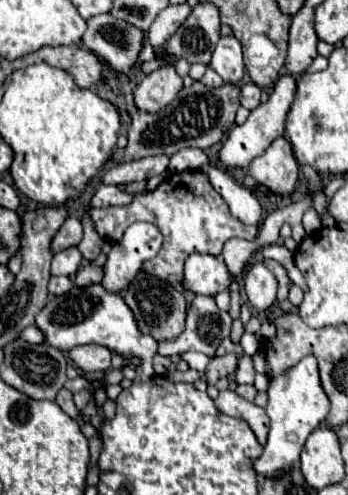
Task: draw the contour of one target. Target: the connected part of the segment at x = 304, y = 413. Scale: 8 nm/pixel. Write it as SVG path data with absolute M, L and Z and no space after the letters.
M311 355L301 359L287 373L279 377L271 377L267 393L269 393L269 405L265 411L271 419L271 429L263 453L253 461L253 469L263 479L279 479L281 475L289 473L293 465L299 461L299 453L305 445L305 439L325 421L331 405L319 381L317 361Z

